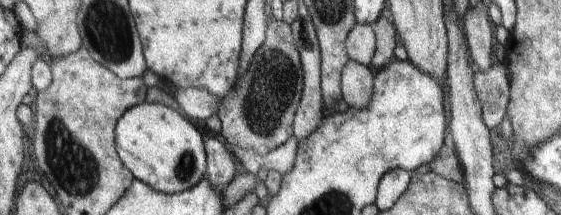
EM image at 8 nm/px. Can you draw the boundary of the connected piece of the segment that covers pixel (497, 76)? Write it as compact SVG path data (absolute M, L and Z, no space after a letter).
M504 63L490 66L488 71L473 73L473 89L478 103L482 123L487 129L499 127L506 114L509 99L509 79Z

